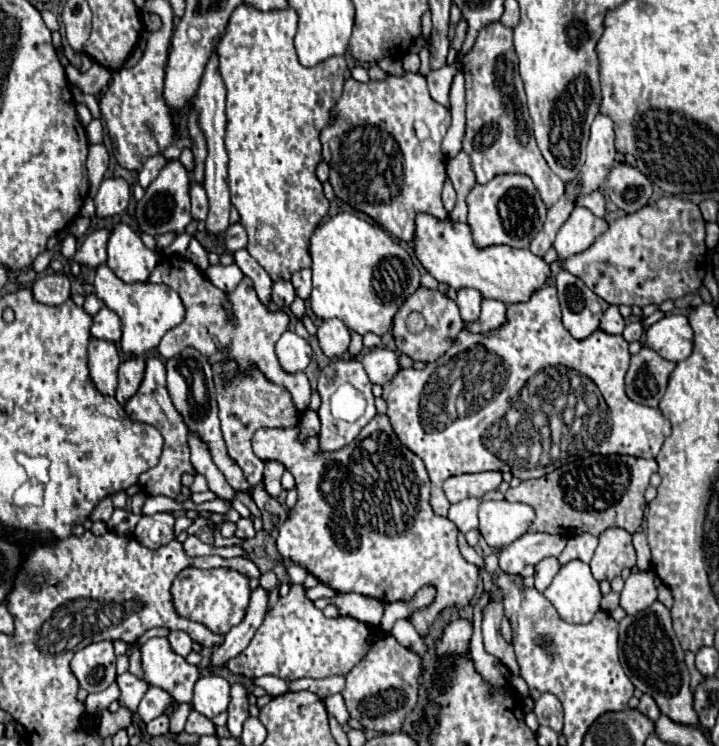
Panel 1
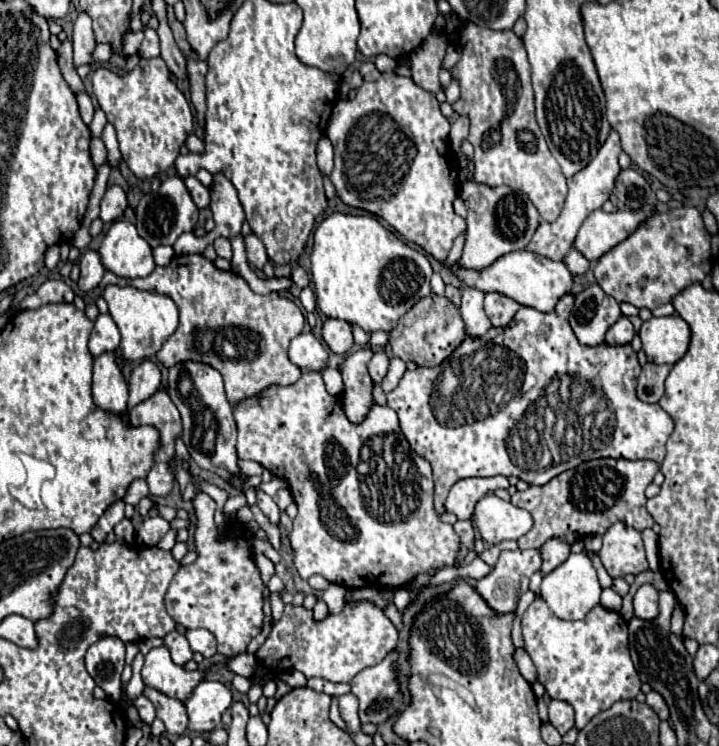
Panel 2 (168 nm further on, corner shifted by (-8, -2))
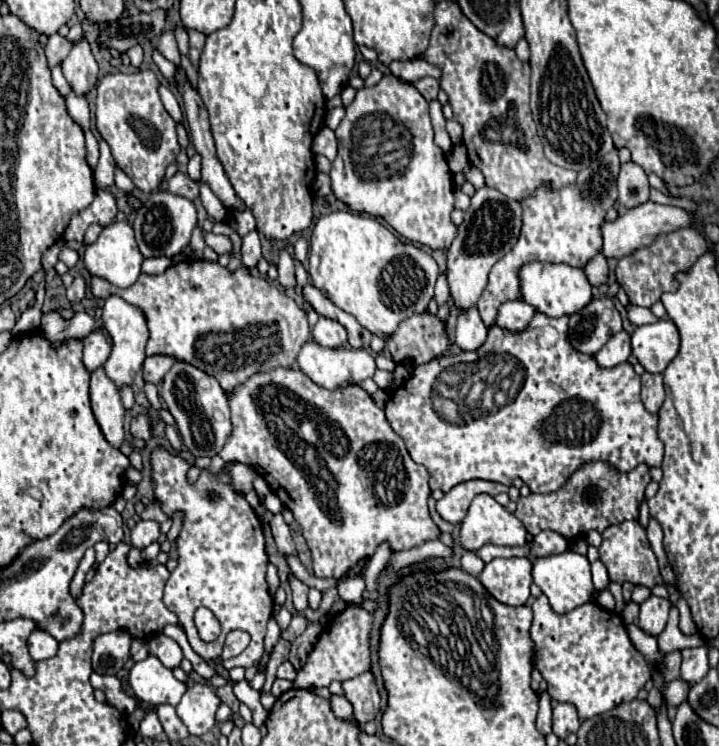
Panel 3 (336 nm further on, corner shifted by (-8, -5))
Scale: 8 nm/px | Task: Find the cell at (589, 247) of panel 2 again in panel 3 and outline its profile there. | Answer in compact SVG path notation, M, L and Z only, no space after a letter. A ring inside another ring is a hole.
M647 201L643 205L637 205L633 209L629 209L625 215L617 217L617 221L605 221L603 227L601 227L601 233L603 233L603 255L607 259L611 257L625 257L629 253L635 253L637 249L643 249L643 247L649 247L657 235L667 235L667 233L673 233L677 229L683 229L683 227L693 227L693 217L687 209L681 209L681 207L671 207L671 205L657 205L653 201Z

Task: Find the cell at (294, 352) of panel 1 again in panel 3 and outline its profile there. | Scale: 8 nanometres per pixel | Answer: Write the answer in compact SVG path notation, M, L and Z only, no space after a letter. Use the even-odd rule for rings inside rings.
M307 341L297 357L301 371L325 389L359 383L375 373L375 359L365 349L325 349Z

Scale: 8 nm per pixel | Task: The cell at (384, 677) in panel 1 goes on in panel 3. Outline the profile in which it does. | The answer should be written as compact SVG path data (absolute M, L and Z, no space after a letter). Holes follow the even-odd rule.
M365 671L353 679L343 681L341 687L347 701L353 705L353 717L359 721L359 725L373 721L375 715L379 713L381 697L371 671Z

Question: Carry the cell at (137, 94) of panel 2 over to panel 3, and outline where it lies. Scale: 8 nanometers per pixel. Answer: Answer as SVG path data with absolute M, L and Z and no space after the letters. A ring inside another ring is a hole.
M153 71L111 73L97 83L95 127L111 147L117 167L141 189L153 193L161 187L165 169L179 153L177 131L173 117L165 111L159 93L159 81Z

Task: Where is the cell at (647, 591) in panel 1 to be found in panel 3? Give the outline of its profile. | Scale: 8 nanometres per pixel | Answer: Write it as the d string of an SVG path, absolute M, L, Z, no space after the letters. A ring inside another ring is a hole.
M649 597L645 603L641 603L639 627L641 627L647 635L657 637L657 635L665 629L665 625L667 625L669 609L671 609L671 603L669 603L667 599Z

